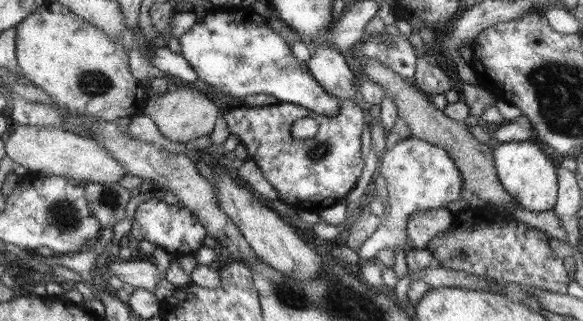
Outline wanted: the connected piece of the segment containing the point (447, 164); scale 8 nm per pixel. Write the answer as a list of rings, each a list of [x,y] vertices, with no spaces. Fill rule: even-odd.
[[[408,137],[384,151],[378,163],[377,172],[385,178],[390,209],[381,219],[381,225],[358,250],[360,263],[373,261],[384,250],[409,247],[407,222],[411,214],[430,209],[442,208],[446,203],[461,198],[463,178],[452,157],[439,145],[430,141]]]

